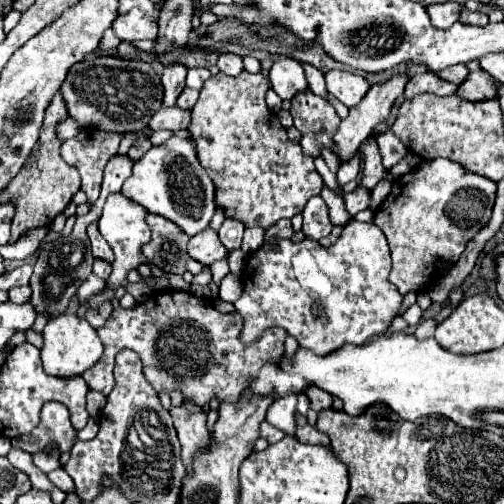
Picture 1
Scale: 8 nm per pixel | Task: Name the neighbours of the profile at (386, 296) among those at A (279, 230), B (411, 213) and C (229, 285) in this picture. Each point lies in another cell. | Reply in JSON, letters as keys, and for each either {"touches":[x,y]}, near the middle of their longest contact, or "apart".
{"A":{"touches":[278,238]},"B":{"touches":[390,258]},"C":{"touches":[242,288]}}

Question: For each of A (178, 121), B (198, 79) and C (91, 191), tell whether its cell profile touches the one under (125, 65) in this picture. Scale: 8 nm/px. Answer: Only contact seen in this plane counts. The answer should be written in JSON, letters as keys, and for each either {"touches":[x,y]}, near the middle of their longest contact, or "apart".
{"A":{"touches":[153,115]},"B":"apart","C":{"touches":[102,130]}}

